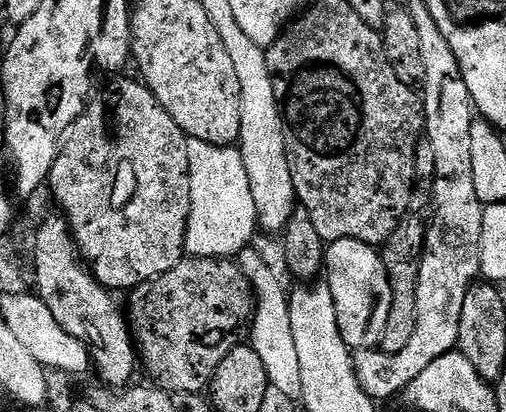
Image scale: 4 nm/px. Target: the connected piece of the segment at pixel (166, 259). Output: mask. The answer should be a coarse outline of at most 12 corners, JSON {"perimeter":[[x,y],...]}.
{"perimeter":[[104,85],[46,185],[99,285],[185,256],[188,136]]}

